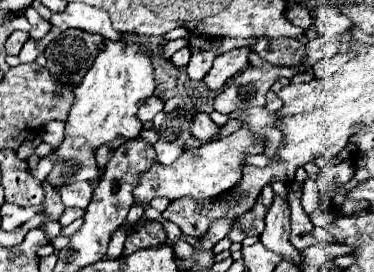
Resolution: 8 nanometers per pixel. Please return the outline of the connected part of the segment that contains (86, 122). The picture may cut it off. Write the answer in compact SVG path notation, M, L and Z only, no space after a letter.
M123 34L125 42L105 42L105 48L99 52L93 68L85 74L79 88L75 88L75 104L71 106L69 118L65 122L65 136L53 154L57 162L49 176L43 180L43 210L41 214L57 222L65 206L59 200L59 186L67 186L81 180L95 180L103 172L95 160L95 152L101 146L111 150L119 148L129 138L139 136L143 124L137 120L139 102L153 96L155 80L151 58L145 52L145 46L135 42L133 34Z

